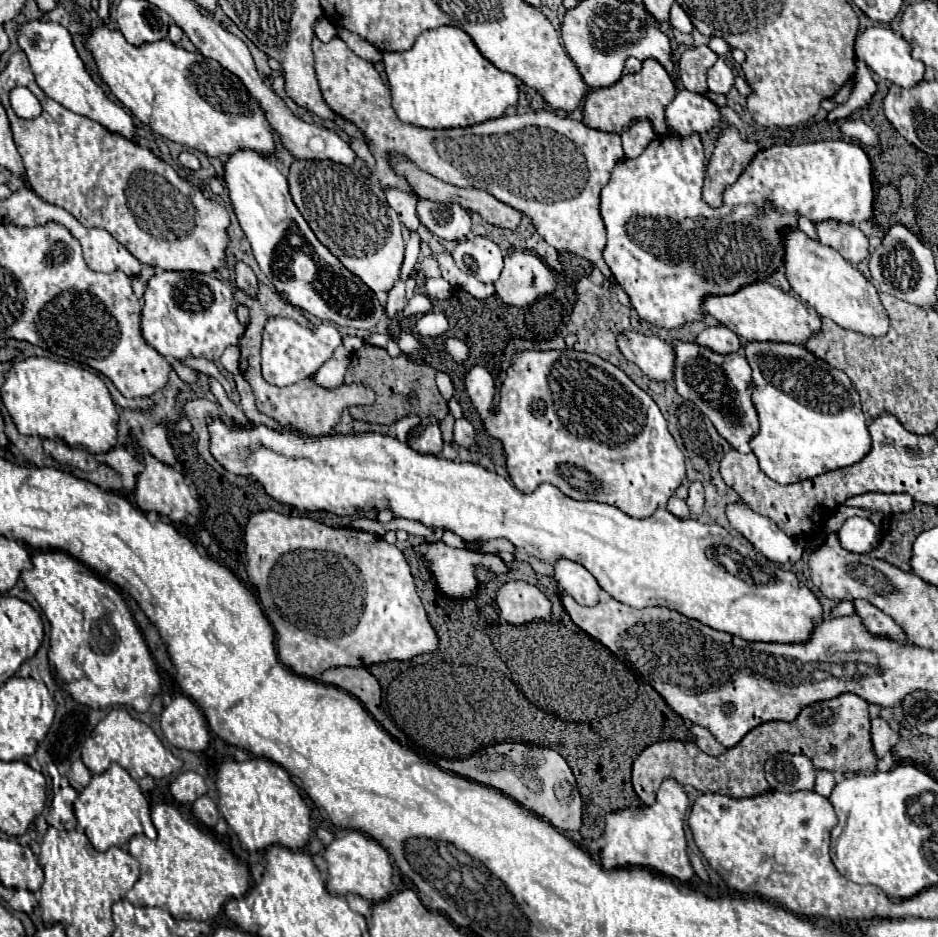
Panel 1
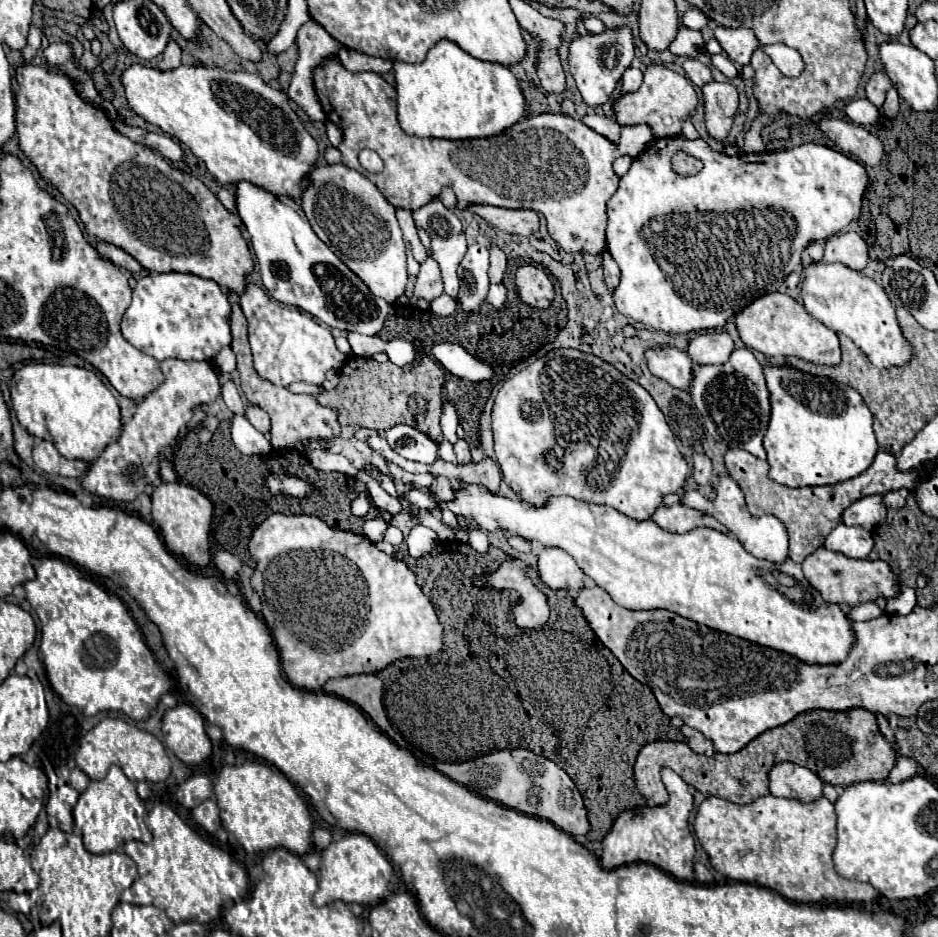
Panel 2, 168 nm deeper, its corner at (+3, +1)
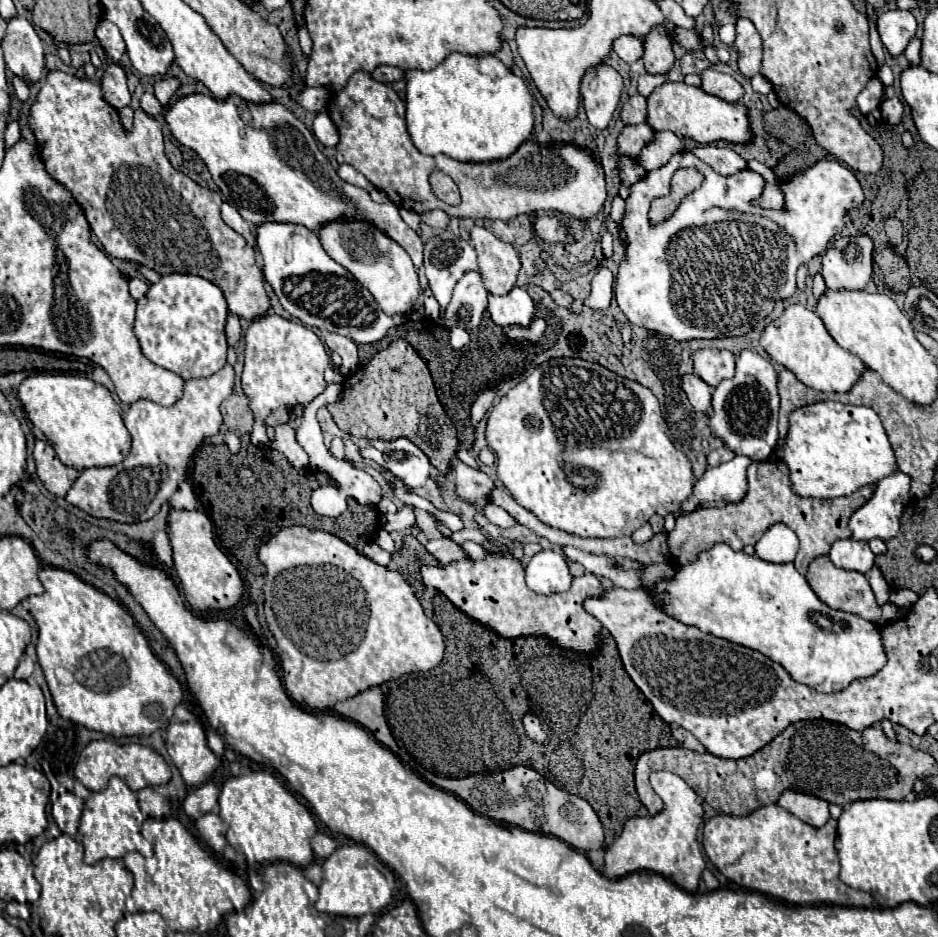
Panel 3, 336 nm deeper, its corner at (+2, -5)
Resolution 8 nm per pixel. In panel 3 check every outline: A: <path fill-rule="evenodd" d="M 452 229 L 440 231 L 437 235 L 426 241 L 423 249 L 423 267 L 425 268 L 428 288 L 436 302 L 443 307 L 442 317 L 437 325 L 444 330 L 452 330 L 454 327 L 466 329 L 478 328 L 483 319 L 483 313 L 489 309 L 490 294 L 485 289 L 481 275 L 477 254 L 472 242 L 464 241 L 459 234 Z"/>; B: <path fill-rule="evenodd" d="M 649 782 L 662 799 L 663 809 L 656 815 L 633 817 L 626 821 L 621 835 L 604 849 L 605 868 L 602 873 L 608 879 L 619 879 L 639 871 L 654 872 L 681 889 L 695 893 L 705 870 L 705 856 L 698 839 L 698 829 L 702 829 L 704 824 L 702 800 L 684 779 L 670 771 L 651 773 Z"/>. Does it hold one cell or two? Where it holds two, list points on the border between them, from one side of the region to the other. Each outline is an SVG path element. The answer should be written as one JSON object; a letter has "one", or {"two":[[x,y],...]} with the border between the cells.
{"A":{"two":[[478,272],[469,271],[453,287],[451,297],[443,307]]},"B":"one"}

